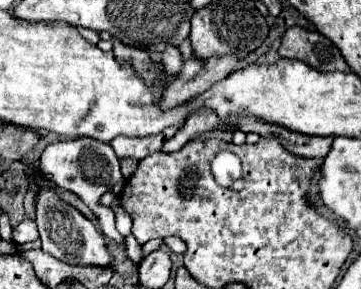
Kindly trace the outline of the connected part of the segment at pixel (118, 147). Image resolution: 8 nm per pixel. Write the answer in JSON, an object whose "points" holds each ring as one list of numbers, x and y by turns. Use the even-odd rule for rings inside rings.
{"points":[[169,127,169,131,163,131,161,135,151,137,117,137,111,141,111,147,119,159,131,157,131,159,145,159,147,155,153,155,161,151,163,143,175,135,177,127]]}

